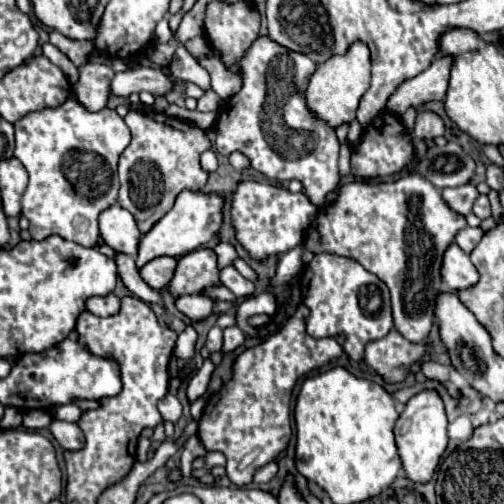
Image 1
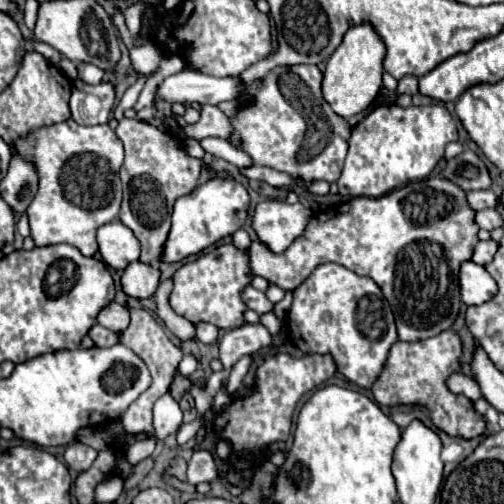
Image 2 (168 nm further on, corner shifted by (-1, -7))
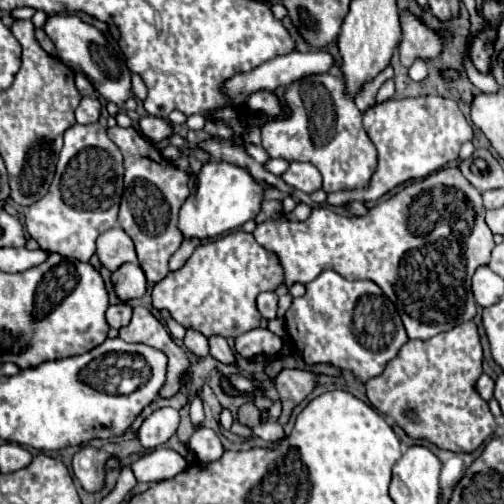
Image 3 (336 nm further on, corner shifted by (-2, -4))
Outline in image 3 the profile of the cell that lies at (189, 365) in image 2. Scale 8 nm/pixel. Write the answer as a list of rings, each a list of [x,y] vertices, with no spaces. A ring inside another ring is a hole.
[[[162,407],[154,411],[150,417],[144,419],[144,423],[138,429],[138,437],[142,445],[146,449],[156,449],[164,445],[176,433],[178,421],[180,421],[180,415],[172,407]]]

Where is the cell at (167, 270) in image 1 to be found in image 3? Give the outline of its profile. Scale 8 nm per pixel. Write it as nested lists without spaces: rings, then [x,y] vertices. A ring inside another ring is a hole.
[[[124,263],[120,269],[116,269],[112,275],[112,283],[118,299],[124,303],[146,293],[144,271],[136,263]]]

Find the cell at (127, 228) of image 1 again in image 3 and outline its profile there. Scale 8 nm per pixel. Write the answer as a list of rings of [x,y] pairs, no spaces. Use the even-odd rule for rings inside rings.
[[[112,227],[98,237],[96,255],[108,271],[116,271],[124,263],[136,263],[132,239],[120,227]]]

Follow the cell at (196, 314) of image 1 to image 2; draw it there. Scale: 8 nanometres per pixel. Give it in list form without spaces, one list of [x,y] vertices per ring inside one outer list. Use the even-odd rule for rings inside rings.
[[[199,322],[199,324],[195,324],[195,332],[197,332],[197,340],[201,340],[205,344],[213,344],[217,340],[219,328],[215,328],[215,324]]]

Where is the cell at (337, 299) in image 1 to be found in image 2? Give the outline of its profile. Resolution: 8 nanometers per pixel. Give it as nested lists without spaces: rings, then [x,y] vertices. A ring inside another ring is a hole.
[[[323,264],[311,272],[311,276],[293,290],[293,306],[289,310],[289,330],[295,346],[305,354],[331,354],[337,362],[337,370],[361,388],[371,388],[377,380],[391,344],[397,340],[395,320],[389,302],[381,288],[367,276],[359,276],[339,264]]]

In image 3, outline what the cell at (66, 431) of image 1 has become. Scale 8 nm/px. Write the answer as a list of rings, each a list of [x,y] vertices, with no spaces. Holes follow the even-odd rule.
[[[82,447],[74,459],[72,469],[74,477],[80,481],[82,489],[88,493],[102,491],[106,483],[106,461],[110,459],[110,453],[96,447]]]

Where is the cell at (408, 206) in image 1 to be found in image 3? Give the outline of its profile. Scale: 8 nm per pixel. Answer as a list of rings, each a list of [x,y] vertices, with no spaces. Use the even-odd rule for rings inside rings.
[[[444,167],[370,207],[364,217],[348,219],[328,207],[314,207],[306,221],[290,221],[284,215],[268,219],[256,227],[254,237],[278,255],[288,287],[294,283],[306,285],[326,269],[346,279],[370,279],[396,305],[408,337],[430,339],[476,315],[470,289],[472,273],[488,265],[494,249],[484,213],[482,193],[472,187],[458,167]],[[436,191],[442,195],[436,195]],[[454,229],[472,231],[456,233]]]

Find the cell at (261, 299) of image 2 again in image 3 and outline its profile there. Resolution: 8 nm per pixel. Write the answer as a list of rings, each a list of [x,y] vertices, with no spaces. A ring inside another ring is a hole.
[[[272,291],[260,293],[258,295],[258,311],[264,319],[274,319],[276,317],[276,309],[278,309],[278,295]]]

